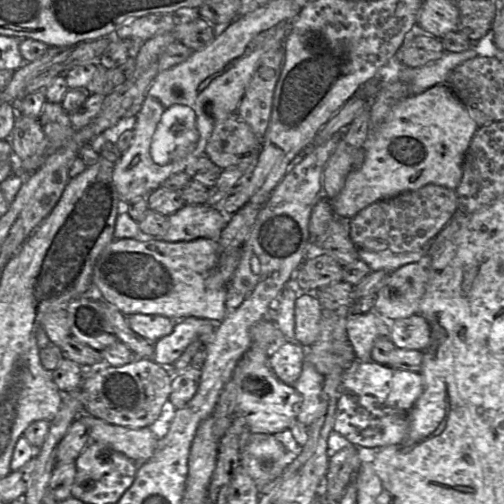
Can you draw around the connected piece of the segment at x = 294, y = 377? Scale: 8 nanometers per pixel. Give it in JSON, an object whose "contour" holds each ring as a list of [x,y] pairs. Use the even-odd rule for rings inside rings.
{"contour":[[[286,342],[270,353],[268,363],[279,380],[293,386],[301,375],[304,357],[305,348],[296,342]]]}

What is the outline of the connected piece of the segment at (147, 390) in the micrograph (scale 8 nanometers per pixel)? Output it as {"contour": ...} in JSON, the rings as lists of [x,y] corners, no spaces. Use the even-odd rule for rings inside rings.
{"contour":[[[152,359],[136,360],[120,367],[94,366],[84,370],[81,384],[83,413],[110,425],[129,429],[150,428],[168,404],[172,375]]]}

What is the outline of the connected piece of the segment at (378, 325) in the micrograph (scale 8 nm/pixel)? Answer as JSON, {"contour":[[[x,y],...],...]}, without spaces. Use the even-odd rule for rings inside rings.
{"contour":[[[374,310],[364,314],[350,315],[347,320],[347,336],[356,359],[360,361],[372,361],[373,344],[382,335],[390,337],[390,323]]]}

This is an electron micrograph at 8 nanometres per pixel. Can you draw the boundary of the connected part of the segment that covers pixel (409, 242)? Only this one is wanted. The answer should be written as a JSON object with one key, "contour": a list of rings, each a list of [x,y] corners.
{"contour":[[[428,184],[374,202],[349,220],[349,236],[358,248],[370,251],[411,252],[426,247],[458,209],[455,190]]]}

